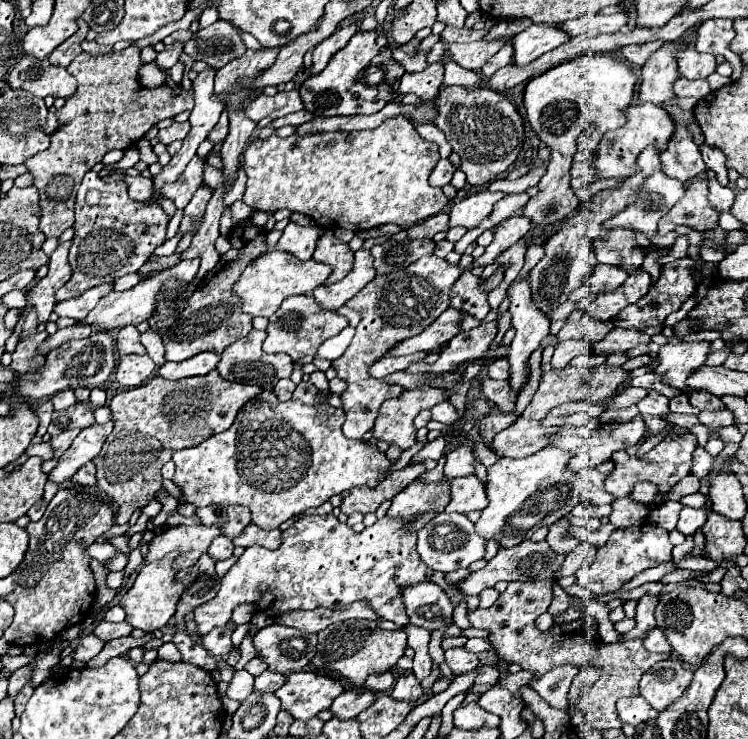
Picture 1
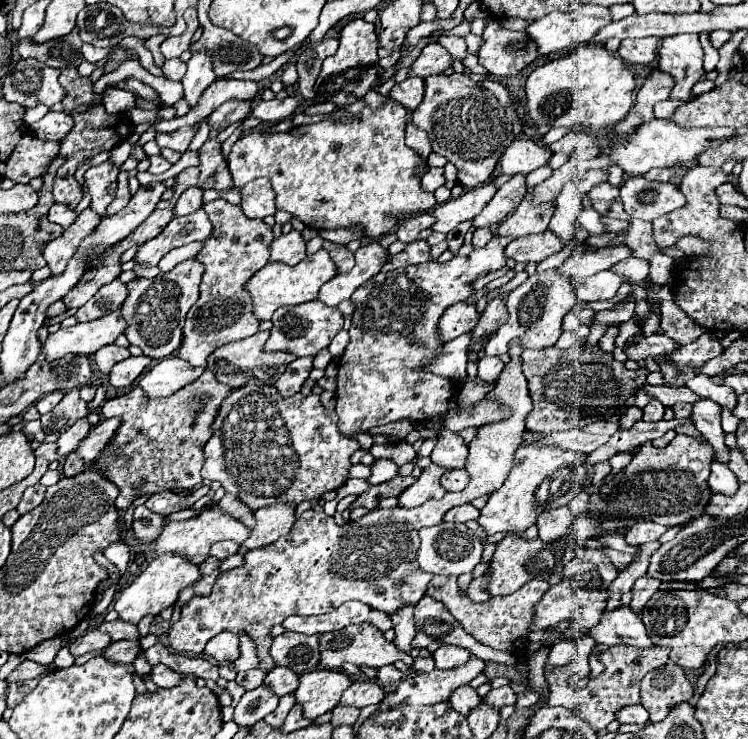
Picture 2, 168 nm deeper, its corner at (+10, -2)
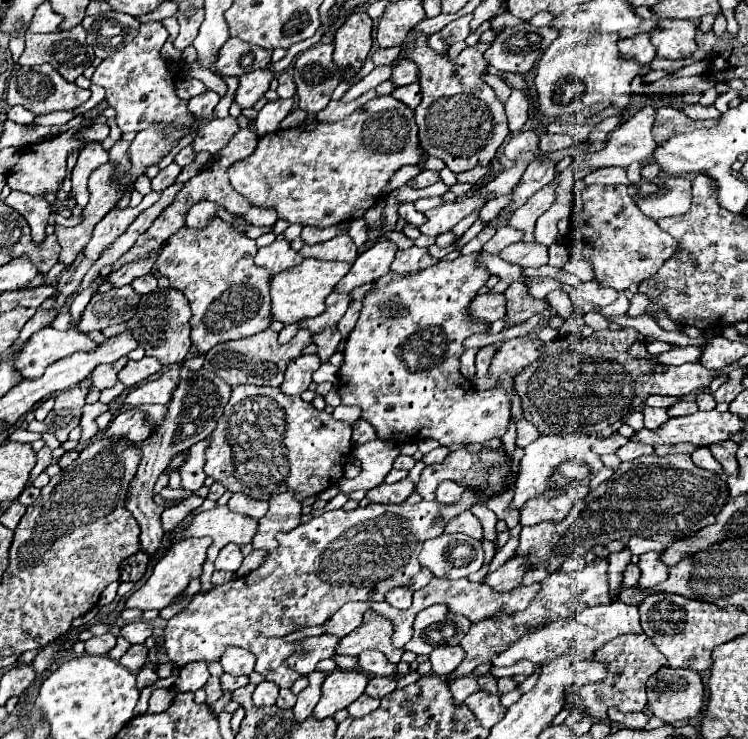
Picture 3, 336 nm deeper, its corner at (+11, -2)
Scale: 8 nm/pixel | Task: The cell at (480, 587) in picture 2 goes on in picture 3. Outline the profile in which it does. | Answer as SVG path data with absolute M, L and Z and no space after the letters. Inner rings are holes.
M510 538L510 540L496 552L496 556L494 556L492 564L490 564L490 572L496 570L496 568L500 568L500 564L504 564L504 562L514 554L516 548L518 548L518 538Z

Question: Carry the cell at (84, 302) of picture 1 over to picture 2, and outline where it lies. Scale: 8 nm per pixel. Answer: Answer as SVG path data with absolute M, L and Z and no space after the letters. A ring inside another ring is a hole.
M113 280L111 284L101 286L97 290L97 294L75 312L75 318L79 322L99 318L101 314L107 314L109 310L115 310L117 306L121 306L125 302L125 298L127 298L127 286L119 280Z

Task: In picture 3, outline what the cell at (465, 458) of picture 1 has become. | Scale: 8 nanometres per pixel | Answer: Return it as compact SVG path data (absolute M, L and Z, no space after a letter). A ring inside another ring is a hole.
M446 480L436 490L436 502L440 502L440 504L458 504L462 492L464 492L462 486L456 486L456 482Z

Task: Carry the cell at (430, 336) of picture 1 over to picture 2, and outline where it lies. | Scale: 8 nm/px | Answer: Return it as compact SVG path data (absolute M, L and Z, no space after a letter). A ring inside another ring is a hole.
M457 302L445 310L439 320L439 338L441 342L449 342L461 334L467 334L477 324L477 308L473 304Z

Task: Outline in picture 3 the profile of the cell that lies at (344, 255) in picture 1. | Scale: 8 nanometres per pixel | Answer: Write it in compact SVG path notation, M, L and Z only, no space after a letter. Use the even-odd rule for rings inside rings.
M340 234L328 242L322 244L314 244L314 246L302 246L300 254L304 258L318 258L318 260L344 260L354 264L356 256L358 256L358 248L352 242L352 238L348 234Z

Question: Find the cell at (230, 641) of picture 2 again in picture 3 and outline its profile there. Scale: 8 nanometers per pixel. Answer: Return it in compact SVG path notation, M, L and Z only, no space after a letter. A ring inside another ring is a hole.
M228 648L224 652L224 658L220 660L224 672L232 674L232 676L250 676L254 672L254 664L256 664L256 656L248 650L240 650L240 648Z

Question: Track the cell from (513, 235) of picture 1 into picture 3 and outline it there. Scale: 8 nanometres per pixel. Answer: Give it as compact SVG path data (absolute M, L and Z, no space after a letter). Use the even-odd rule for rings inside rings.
M476 254L458 256L450 262L440 260L432 268L408 276L388 272L386 280L390 282L386 286L376 286L366 294L360 318L346 340L338 392L342 404L362 408L362 418L374 426L378 440L404 444L418 442L420 438L434 438L442 446L462 446L502 438L506 432L512 408L508 394L500 388L480 392L458 370L464 352L462 342L468 336L488 332L490 328L488 322L476 322L468 314L470 302L490 278L488 270L476 270L476 266L472 266L472 258L476 258Z

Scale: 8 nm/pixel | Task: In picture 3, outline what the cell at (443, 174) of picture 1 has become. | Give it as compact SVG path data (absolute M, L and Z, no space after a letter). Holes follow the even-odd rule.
M426 170L426 172L420 172L416 178L412 178L412 180L408 182L408 186L410 186L410 188L428 188L428 186L436 184L438 180L440 180L440 178L438 178L438 172Z

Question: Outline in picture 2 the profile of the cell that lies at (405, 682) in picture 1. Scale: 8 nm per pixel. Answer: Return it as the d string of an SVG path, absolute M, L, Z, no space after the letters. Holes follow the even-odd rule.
M383 666L379 668L379 674L377 674L377 682L383 686L383 688L393 688L401 682L403 674L395 668L395 666Z

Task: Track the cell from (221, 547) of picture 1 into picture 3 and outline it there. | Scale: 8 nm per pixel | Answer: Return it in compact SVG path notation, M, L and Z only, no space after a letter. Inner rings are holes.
M228 544L220 550L218 558L214 560L214 568L216 570L226 570L226 572L236 572L240 568L242 560L244 560L244 556L240 552L240 546Z

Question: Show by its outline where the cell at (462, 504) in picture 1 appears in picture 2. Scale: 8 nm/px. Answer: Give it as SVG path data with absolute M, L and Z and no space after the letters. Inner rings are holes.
M461 504L461 506L455 506L455 508L451 508L445 516L443 516L443 520L453 520L453 522L467 522L467 520L477 520L479 518L479 510L475 508L475 506L471 506L471 504Z

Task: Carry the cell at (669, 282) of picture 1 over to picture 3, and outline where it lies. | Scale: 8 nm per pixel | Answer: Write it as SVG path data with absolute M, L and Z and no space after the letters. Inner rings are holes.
M602 184L586 186L574 196L568 246L572 246L584 256L586 262L592 264L596 282L612 288L640 284L642 280L654 276L660 266L680 250L678 240L660 230L652 218L644 216L624 186Z

